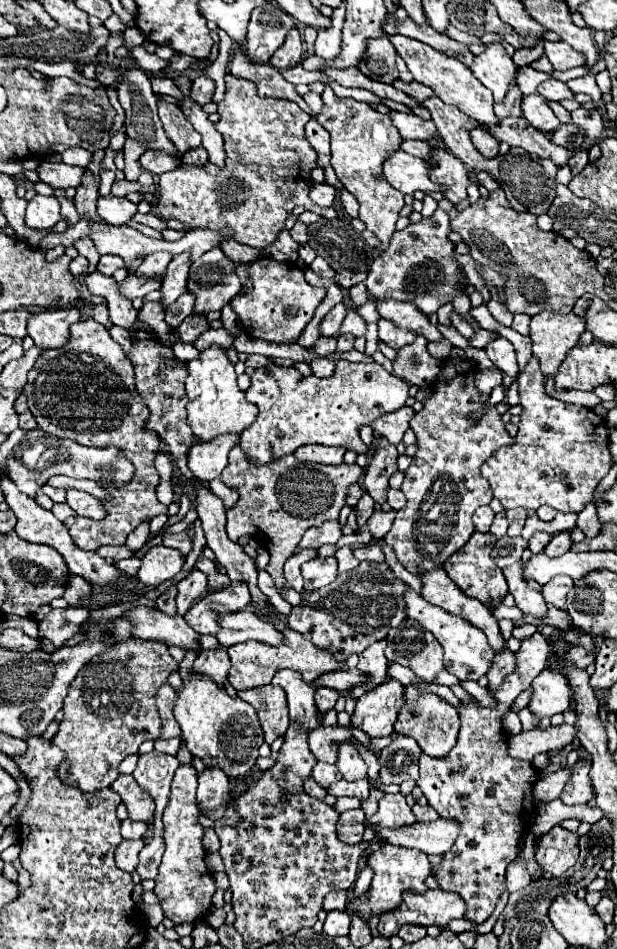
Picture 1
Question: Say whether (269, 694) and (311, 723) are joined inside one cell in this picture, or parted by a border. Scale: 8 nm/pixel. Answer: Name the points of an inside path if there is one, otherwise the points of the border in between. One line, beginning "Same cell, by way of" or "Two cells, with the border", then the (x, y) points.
Two cells, with the border (271, 684), (279, 685), (286, 692), (288, 719), (292, 722), (292, 724)

